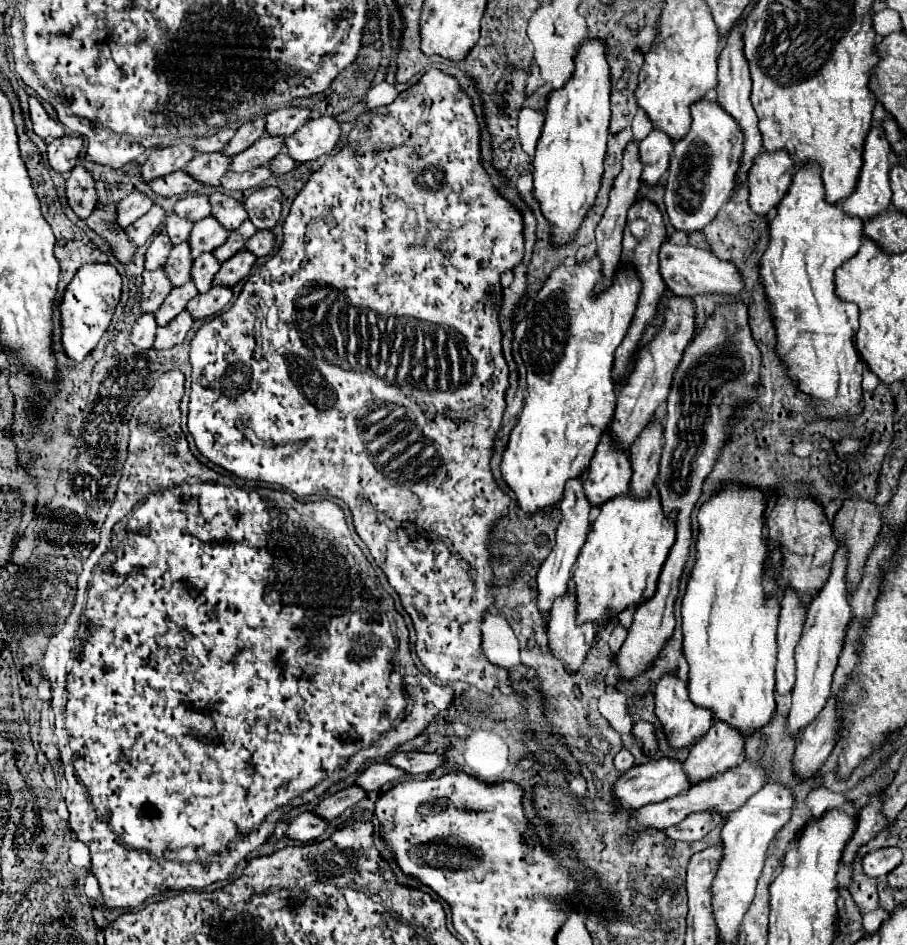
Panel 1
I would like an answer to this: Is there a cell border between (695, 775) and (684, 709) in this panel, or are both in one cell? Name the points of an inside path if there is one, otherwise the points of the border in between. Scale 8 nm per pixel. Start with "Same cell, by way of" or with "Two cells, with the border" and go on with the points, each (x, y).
Two cells, with the border (690, 748), (696, 746), (708, 734), (708, 729), (712, 727), (713, 720)

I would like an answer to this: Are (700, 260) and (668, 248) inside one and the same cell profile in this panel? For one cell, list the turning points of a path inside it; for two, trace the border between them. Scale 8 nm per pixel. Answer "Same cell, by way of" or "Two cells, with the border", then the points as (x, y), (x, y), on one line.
Same cell, by way of (684, 251)

